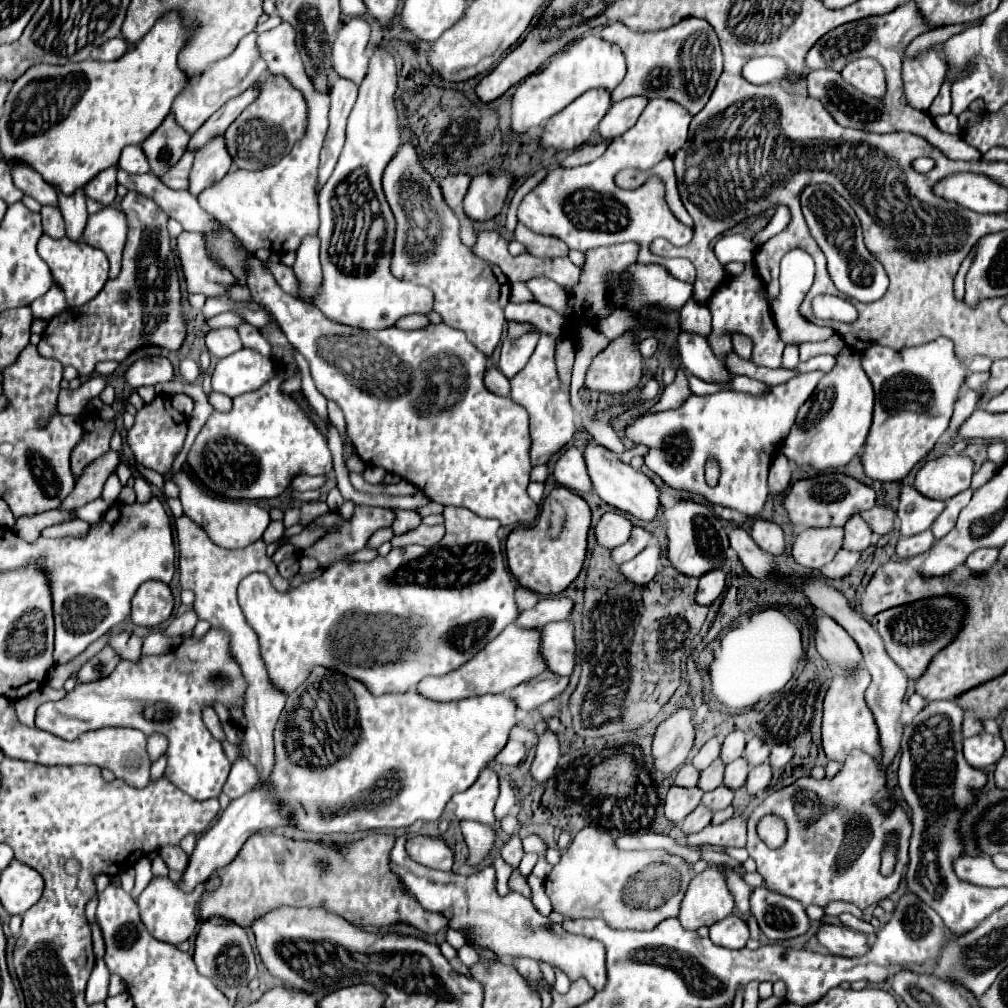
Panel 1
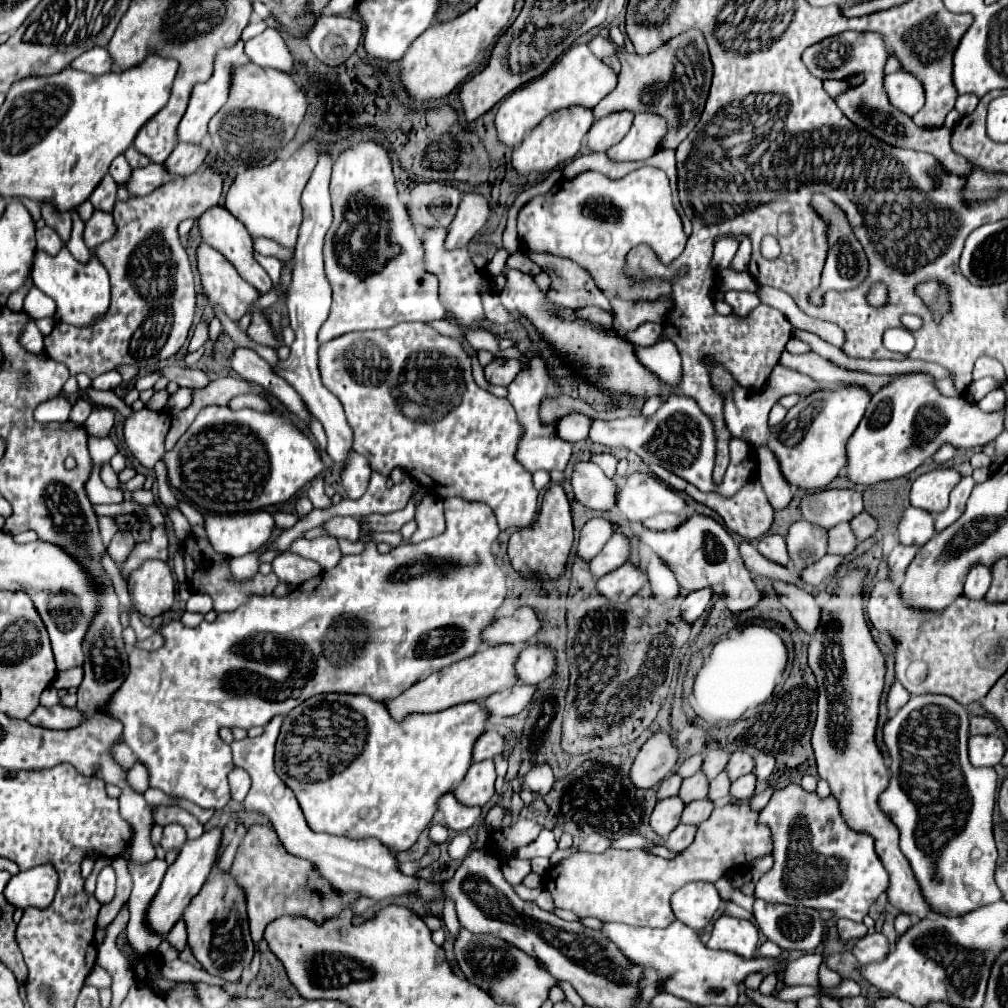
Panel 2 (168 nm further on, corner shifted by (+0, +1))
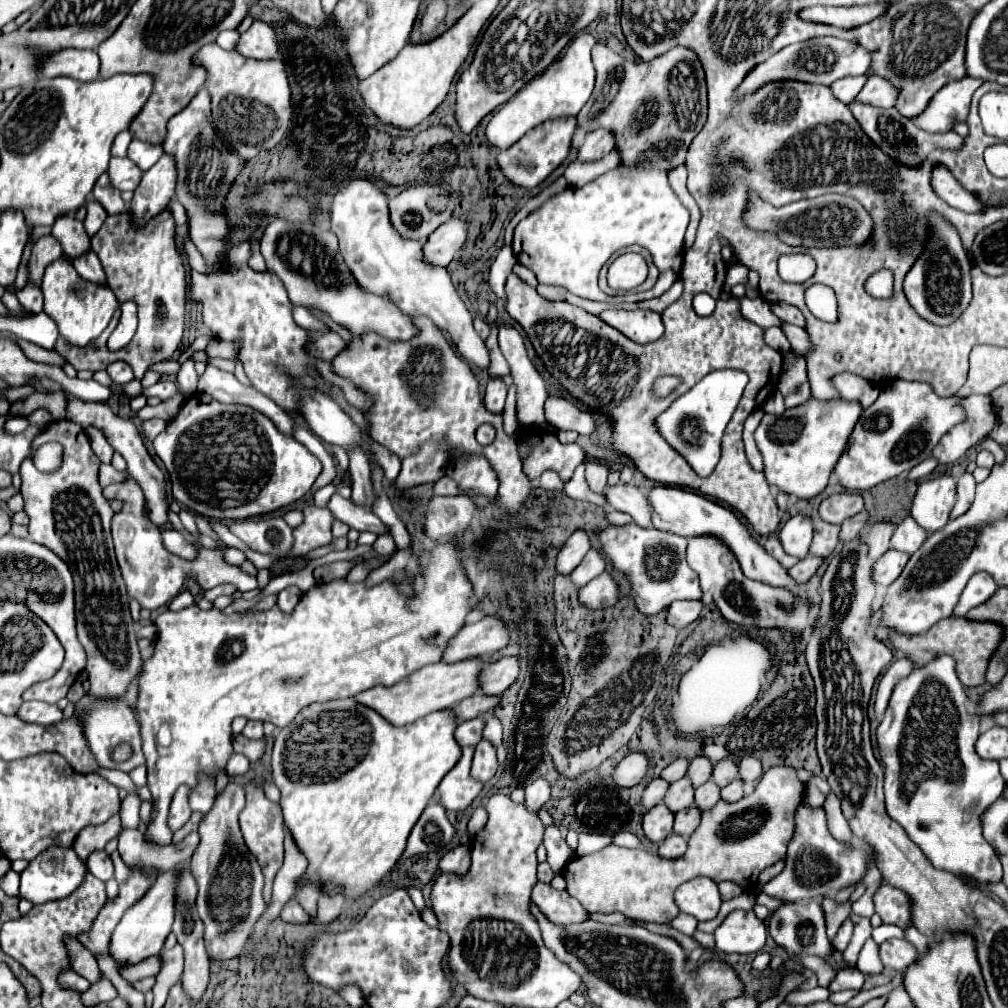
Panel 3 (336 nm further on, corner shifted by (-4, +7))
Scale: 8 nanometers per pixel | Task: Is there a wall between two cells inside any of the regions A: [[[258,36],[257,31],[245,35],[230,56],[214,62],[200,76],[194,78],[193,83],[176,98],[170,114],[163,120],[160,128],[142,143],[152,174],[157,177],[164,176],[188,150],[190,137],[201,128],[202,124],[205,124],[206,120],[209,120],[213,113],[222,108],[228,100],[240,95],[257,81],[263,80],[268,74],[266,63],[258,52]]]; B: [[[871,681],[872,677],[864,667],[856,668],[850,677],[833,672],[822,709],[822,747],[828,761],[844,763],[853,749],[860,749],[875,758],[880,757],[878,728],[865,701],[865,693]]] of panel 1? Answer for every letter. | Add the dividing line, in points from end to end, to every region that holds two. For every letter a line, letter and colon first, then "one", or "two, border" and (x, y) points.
A: two, border (170, 113), (175, 122), (190, 136)
B: one

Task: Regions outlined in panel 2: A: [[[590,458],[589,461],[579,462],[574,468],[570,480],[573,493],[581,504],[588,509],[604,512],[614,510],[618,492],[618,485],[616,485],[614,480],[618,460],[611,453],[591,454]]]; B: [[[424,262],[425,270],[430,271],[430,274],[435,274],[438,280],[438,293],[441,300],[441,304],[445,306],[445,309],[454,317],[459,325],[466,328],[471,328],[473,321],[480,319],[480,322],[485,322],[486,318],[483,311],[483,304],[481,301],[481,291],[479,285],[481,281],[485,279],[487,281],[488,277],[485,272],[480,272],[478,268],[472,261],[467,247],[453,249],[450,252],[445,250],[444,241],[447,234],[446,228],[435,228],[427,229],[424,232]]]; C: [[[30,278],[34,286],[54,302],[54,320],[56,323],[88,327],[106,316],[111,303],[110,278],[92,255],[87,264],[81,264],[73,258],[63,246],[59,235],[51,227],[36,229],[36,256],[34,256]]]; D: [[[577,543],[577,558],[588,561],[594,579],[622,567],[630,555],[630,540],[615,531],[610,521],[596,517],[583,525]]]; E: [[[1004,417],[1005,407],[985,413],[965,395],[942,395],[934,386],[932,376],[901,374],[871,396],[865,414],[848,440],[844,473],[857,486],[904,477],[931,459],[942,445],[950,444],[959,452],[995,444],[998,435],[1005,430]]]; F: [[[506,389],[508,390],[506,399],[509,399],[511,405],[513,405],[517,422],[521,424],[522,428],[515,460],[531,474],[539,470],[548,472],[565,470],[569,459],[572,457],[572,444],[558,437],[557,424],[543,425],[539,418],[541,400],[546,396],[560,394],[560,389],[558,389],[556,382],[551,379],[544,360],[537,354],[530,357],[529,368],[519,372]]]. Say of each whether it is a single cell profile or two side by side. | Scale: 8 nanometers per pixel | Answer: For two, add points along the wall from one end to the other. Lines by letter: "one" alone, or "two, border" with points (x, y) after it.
A: two, border (589, 460), (594, 462), (607, 476), (613, 478)
B: one
C: two, border (64, 246), (53, 255), (42, 250), (36, 251)
D: two, border (615, 531), (602, 547), (588, 561)
E: one
F: one

